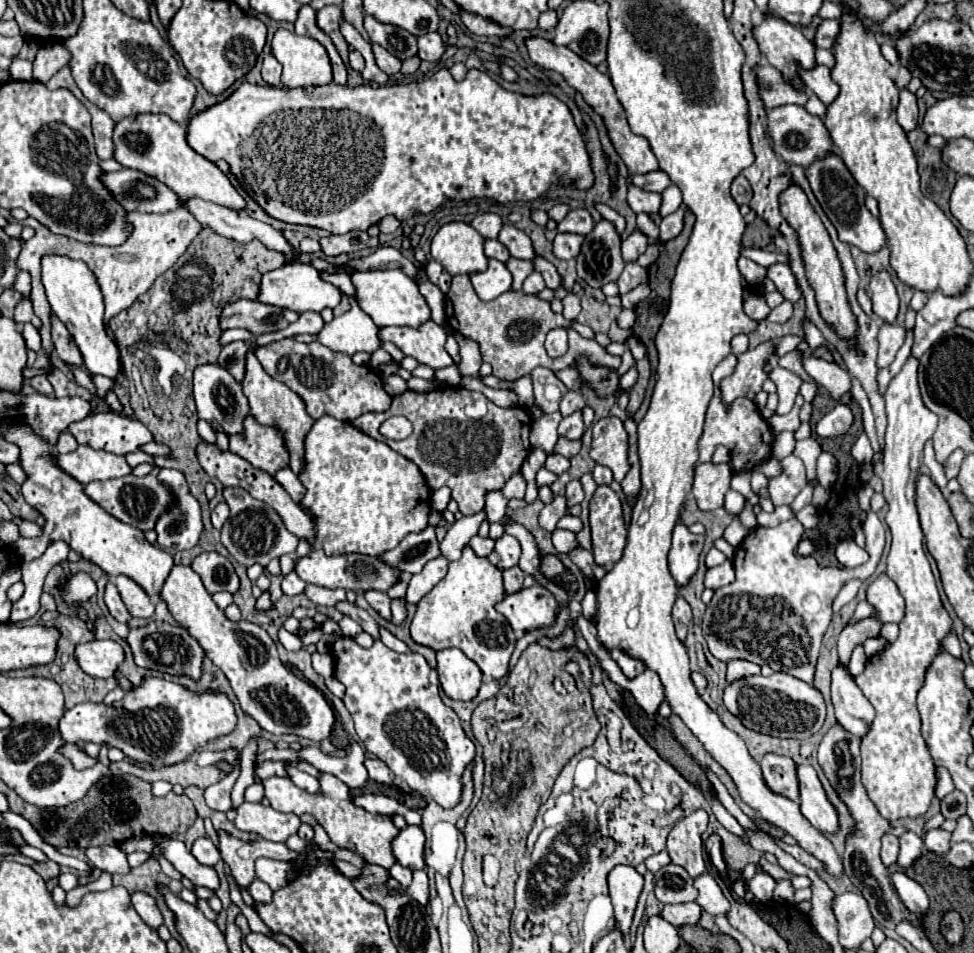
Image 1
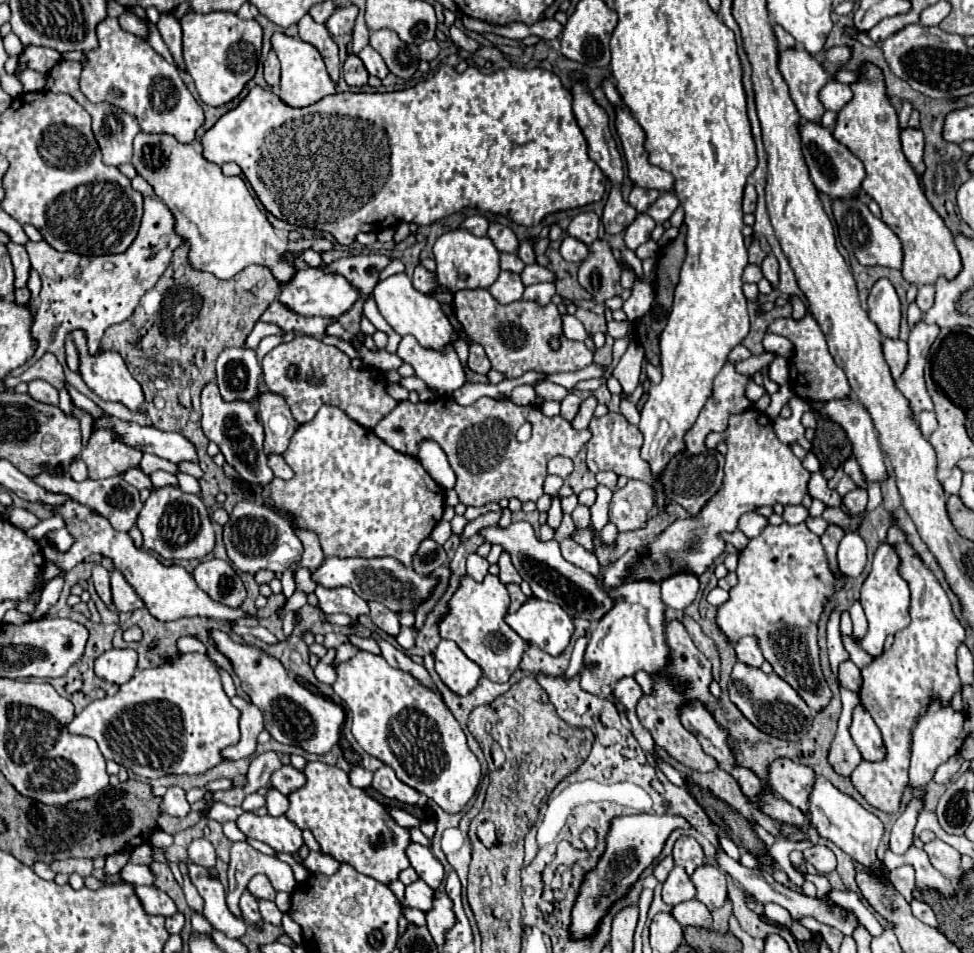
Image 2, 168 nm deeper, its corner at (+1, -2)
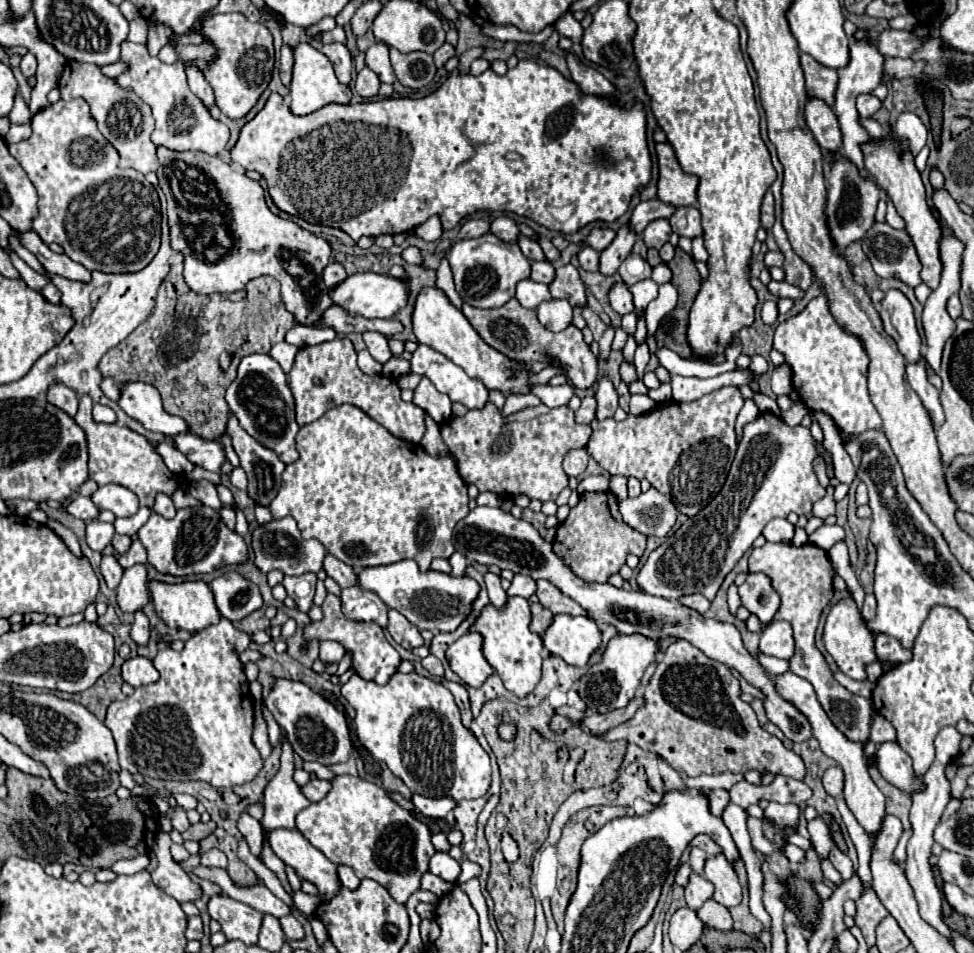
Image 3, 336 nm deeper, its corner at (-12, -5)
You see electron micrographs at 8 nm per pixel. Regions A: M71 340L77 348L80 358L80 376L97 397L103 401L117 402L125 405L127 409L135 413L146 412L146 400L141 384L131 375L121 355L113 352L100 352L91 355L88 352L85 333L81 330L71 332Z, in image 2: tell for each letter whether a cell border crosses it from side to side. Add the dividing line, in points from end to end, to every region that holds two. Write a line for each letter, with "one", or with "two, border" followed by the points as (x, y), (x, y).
A: one

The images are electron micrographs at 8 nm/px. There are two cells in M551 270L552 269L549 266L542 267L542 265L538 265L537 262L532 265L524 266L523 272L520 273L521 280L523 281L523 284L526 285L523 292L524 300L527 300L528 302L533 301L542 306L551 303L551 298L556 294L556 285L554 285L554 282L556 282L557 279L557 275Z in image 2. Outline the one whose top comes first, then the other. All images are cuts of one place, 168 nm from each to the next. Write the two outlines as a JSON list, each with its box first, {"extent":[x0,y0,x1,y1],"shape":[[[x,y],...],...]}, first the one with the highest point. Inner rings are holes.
[{"extent":[520,262,557,286],"shape":[[[537,262],[532,265],[525,265],[523,272],[520,273],[521,280],[526,286],[544,282],[554,283],[556,282],[557,275],[551,270],[549,266],[542,267]]]},{"extent":[523,283,556,305],"shape":[[[537,283],[536,285],[526,286],[523,292],[523,299],[538,303],[538,305],[548,305],[551,298],[556,294],[556,285],[554,283]]]}]

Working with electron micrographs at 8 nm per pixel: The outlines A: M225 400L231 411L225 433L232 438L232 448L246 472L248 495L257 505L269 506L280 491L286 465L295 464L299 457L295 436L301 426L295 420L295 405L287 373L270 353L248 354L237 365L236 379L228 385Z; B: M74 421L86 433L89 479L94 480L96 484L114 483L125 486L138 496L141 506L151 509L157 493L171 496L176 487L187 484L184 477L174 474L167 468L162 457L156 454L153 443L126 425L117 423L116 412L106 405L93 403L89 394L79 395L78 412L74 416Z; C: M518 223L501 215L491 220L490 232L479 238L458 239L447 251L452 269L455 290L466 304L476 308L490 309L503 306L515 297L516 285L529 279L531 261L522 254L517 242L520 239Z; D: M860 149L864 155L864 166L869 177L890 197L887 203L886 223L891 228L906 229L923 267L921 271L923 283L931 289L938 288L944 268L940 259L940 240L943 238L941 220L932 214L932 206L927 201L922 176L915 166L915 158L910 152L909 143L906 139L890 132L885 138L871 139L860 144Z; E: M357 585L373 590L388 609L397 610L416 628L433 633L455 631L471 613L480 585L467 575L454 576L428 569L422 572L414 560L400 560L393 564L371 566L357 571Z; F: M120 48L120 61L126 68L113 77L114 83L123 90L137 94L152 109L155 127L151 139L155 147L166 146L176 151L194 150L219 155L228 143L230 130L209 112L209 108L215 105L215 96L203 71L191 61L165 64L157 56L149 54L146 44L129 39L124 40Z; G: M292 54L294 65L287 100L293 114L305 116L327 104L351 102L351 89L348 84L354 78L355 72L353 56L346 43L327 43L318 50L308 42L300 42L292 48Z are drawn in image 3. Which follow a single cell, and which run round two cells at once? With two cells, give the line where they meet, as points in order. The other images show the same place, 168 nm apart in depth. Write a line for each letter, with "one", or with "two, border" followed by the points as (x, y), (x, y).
A: two, border (231, 414), (246, 431), (263, 445), (269, 447), (286, 464)
B: two, border (93, 403), (91, 416), (96, 421), (116, 423)
C: two, border (490, 232), (505, 241), (516, 244)
D: two, border (890, 199), (897, 213), (903, 219), (905, 228)
E: one
F: two, border (183, 61), (189, 89), (208, 108)
G: two, border (320, 51), (332, 64), (337, 79), (347, 85)

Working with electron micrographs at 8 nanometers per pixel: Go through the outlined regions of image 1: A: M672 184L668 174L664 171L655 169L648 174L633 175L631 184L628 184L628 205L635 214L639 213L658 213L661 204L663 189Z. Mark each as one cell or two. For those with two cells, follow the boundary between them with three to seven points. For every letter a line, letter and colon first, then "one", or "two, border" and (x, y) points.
A: two, border (631, 184), (633, 183), (641, 189), (654, 190), (659, 193)

